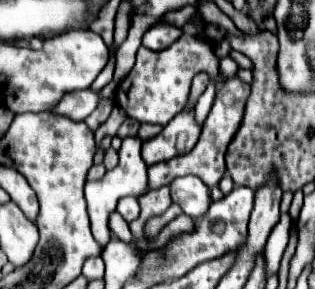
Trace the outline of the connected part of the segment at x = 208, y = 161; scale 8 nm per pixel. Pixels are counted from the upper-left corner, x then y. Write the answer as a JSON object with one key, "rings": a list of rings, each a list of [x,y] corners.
{"rings":[[[238,77],[226,79],[214,99],[214,105],[204,121],[204,131],[200,135],[200,143],[196,143],[196,147],[188,153],[188,155],[178,155],[174,159],[168,159],[164,163],[156,163],[148,167],[148,191],[158,189],[162,185],[168,185],[172,179],[182,177],[182,175],[196,175],[200,177],[208,187],[214,187],[220,183],[220,179],[226,173],[226,165],[224,165],[224,155],[226,155],[226,147],[232,141],[232,135],[238,131],[240,127],[240,119],[244,115],[244,103],[248,97],[248,83],[240,81]]]}

